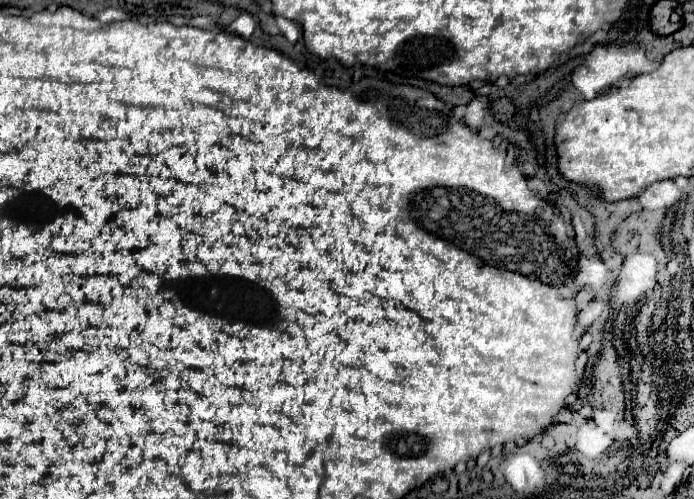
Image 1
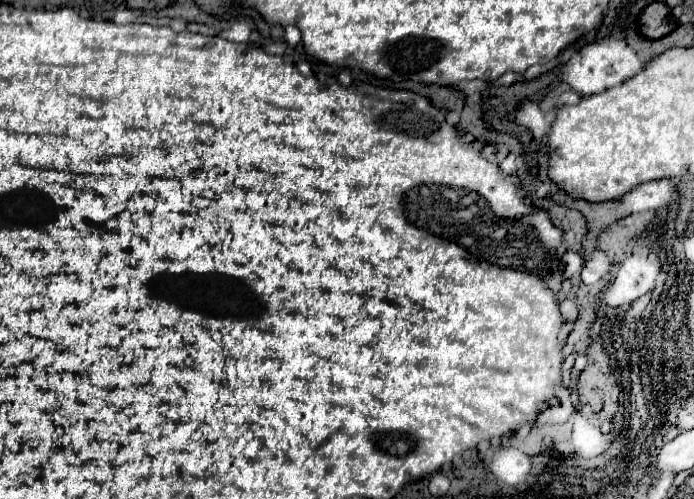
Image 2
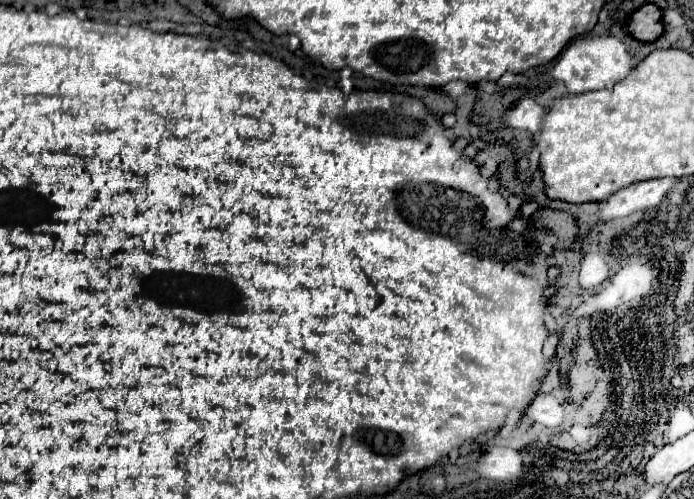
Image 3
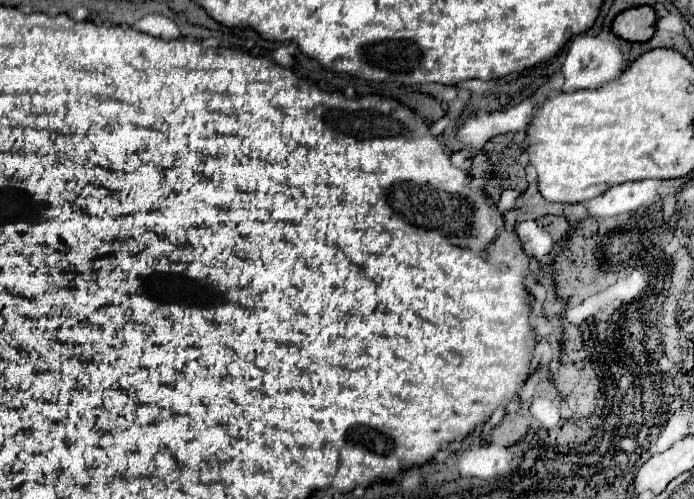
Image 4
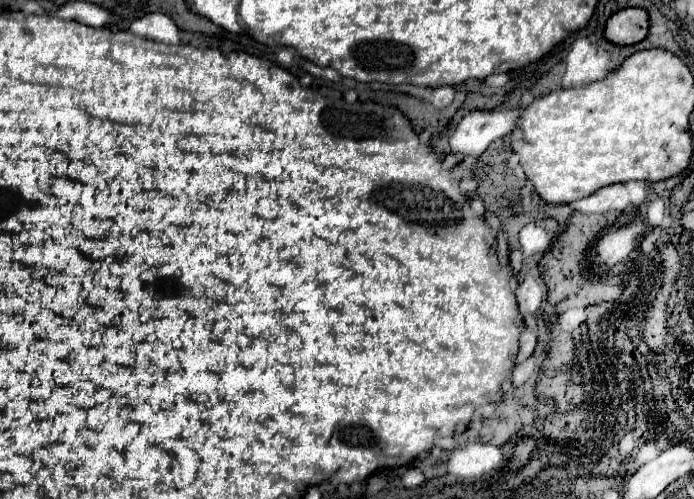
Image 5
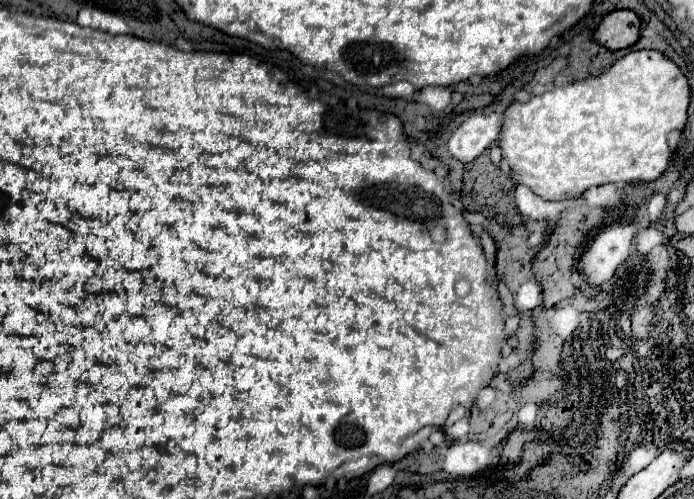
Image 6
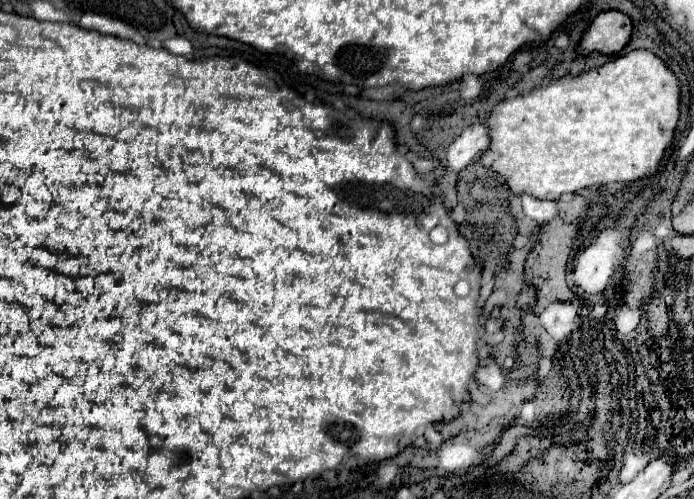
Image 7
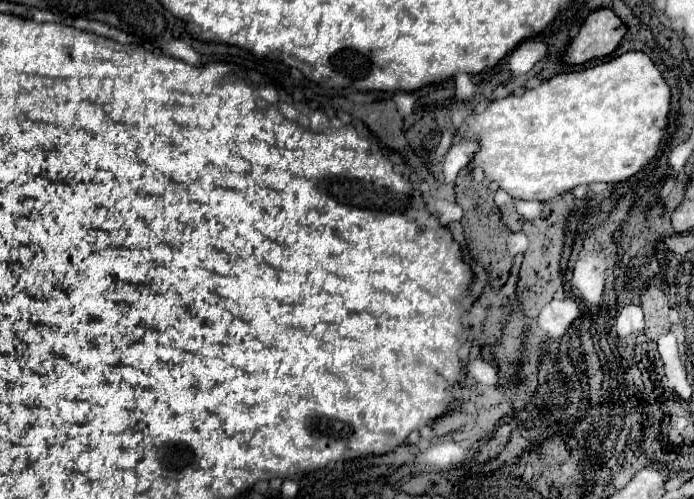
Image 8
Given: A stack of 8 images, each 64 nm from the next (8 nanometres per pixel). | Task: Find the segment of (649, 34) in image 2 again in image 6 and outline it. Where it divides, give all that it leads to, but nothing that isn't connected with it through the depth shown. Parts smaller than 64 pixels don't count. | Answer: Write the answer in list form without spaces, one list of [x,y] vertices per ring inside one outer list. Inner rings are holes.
[[[614,10],[606,14],[596,32],[594,42],[604,44],[608,50],[620,50],[632,46],[640,36],[640,20],[632,10]]]

